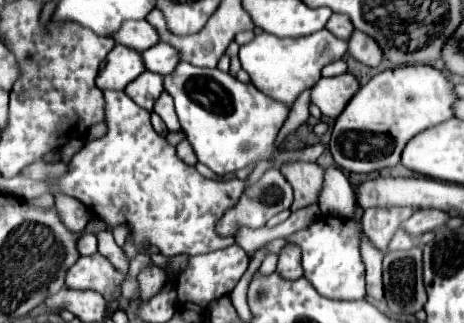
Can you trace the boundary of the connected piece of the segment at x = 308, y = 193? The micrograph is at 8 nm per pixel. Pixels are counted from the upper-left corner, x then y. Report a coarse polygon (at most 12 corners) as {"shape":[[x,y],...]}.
{"shape":[[286,162],[294,190],[290,210],[318,200],[324,170],[316,162]]}

